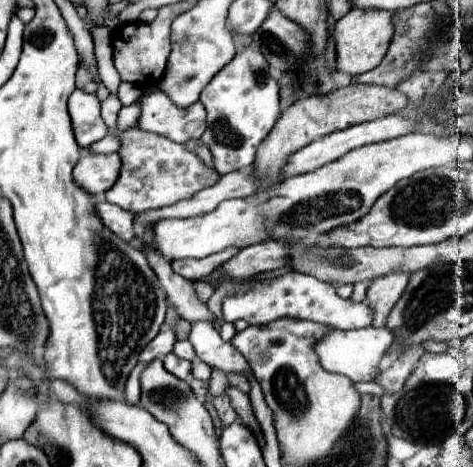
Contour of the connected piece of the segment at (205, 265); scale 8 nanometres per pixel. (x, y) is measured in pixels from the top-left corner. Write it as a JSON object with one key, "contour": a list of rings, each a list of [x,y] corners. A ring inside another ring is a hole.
{"contour":[[[226,249],[224,253],[208,255],[204,259],[178,259],[178,261],[172,261],[172,271],[186,279],[200,279],[212,273],[218,265],[222,265],[224,261],[228,261],[228,257],[234,257],[236,253],[238,249]]]}

